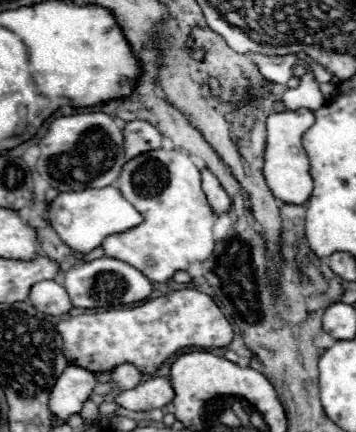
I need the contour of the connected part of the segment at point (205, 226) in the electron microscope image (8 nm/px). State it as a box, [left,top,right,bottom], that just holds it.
[102,148,216,282]

